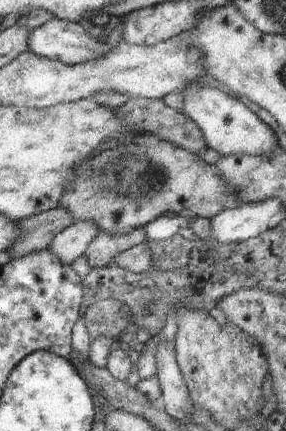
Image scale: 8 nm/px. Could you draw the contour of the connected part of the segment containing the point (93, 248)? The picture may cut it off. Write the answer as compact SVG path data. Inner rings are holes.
M144 227L136 228L125 234L110 235L100 232L88 245L85 251L88 263L92 268L105 268L110 265L116 254L144 243Z

